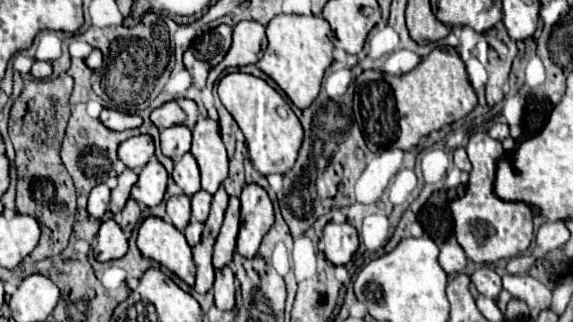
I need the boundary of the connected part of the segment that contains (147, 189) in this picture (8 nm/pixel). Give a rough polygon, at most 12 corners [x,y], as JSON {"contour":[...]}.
{"contour":[[156,157],[140,171],[132,199],[148,207],[166,193],[168,171]]}

